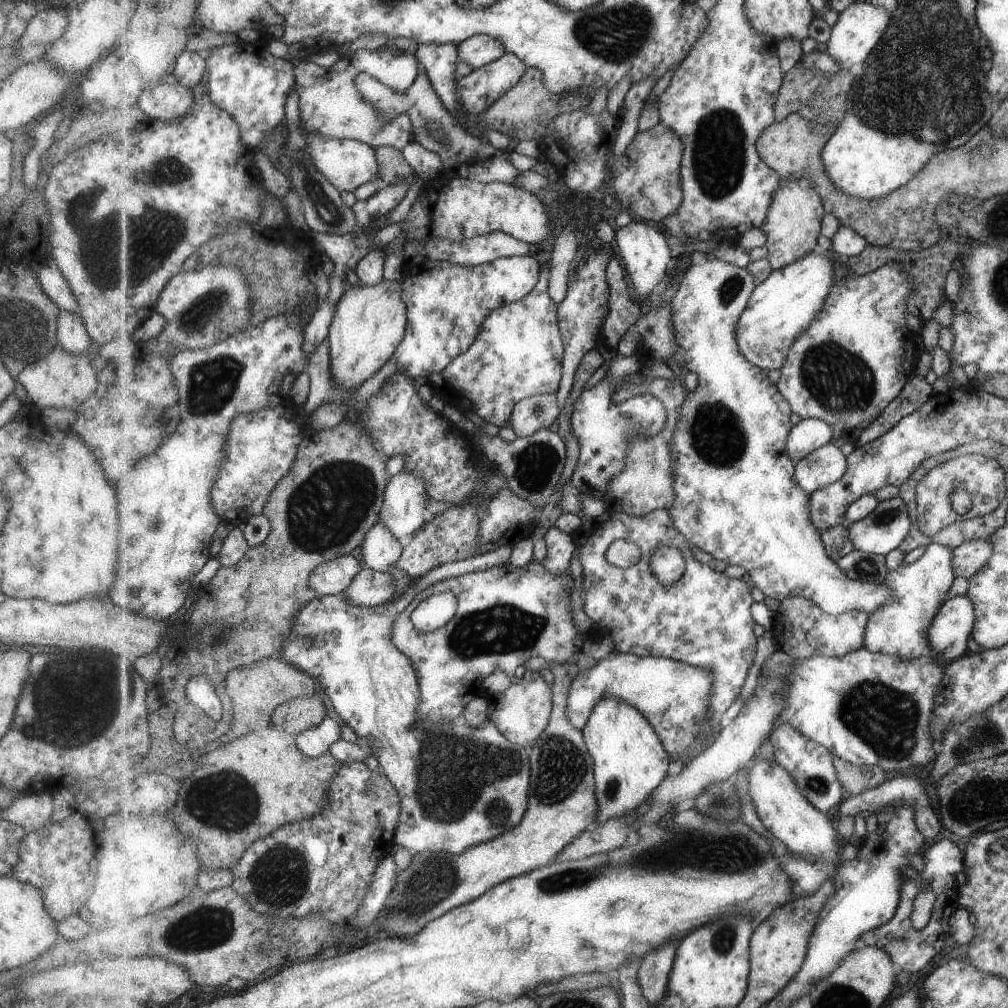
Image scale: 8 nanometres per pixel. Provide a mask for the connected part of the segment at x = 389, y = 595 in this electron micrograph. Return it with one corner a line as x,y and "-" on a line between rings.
365,565
343,596
355,606
380,606
397,595
393,575
393,572
375,572

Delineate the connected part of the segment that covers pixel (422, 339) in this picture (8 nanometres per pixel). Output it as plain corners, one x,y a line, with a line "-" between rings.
533,256
502,257
497,261
475,267
458,266
445,261
427,260
419,274
409,274
403,282
403,302
407,304
408,326
405,338
397,348
395,359
397,364
413,379
427,378
435,372
442,372
453,360
469,350
477,339
477,334
493,310
521,301
536,289
540,282
541,264

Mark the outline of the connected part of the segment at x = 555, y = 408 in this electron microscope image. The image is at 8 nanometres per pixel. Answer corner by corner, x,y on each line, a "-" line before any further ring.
539,394
521,400
513,412
510,427
517,437
529,437
555,424
561,414
557,394

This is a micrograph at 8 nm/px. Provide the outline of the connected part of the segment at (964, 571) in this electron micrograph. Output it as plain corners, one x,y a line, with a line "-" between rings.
990,538
969,540
953,552
953,568
957,577
970,581
993,556
993,542

